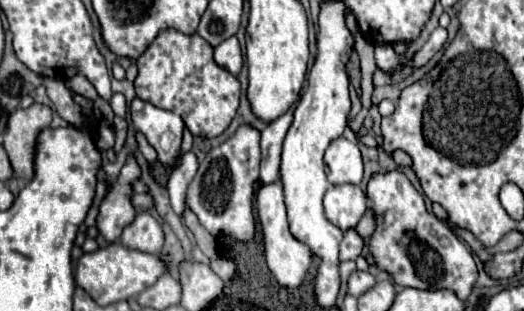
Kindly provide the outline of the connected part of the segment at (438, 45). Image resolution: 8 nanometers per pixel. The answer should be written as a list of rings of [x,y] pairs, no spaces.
[[[441,26],[435,28],[433,34],[429,36],[429,40],[425,42],[425,46],[413,56],[413,66],[415,66],[415,68],[421,68],[423,64],[427,64],[427,60],[429,60],[435,52],[439,52],[445,42],[447,42],[447,28],[441,28]]]

